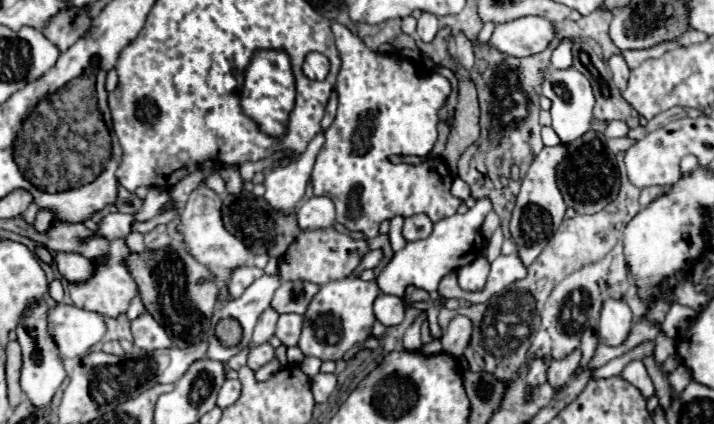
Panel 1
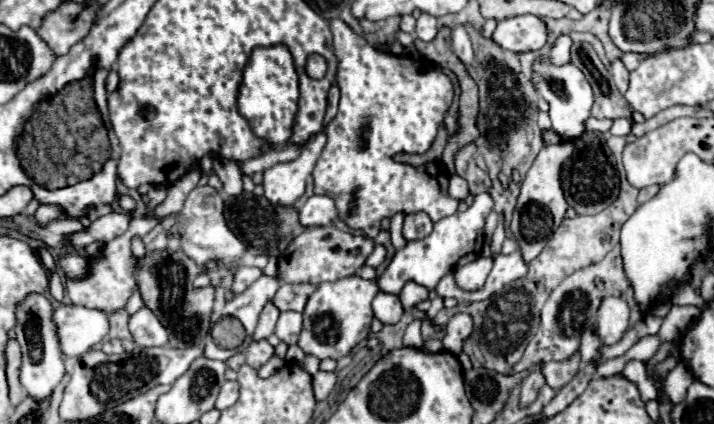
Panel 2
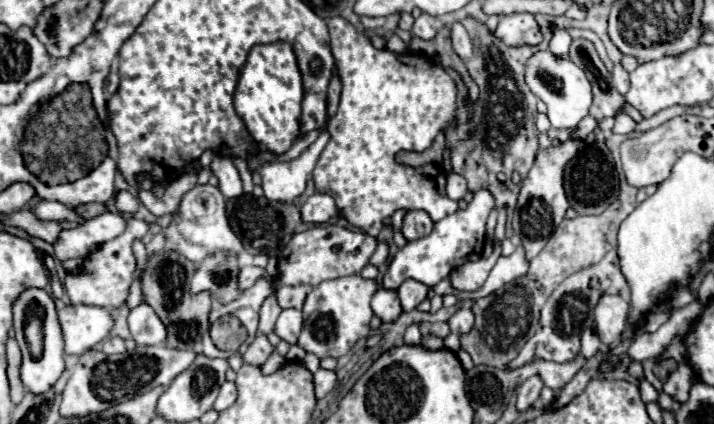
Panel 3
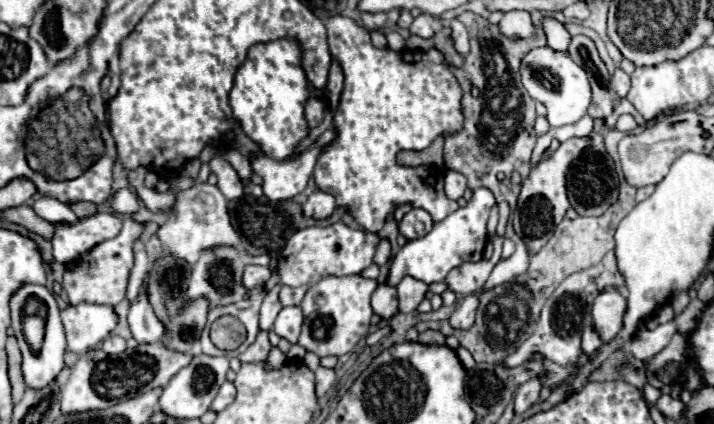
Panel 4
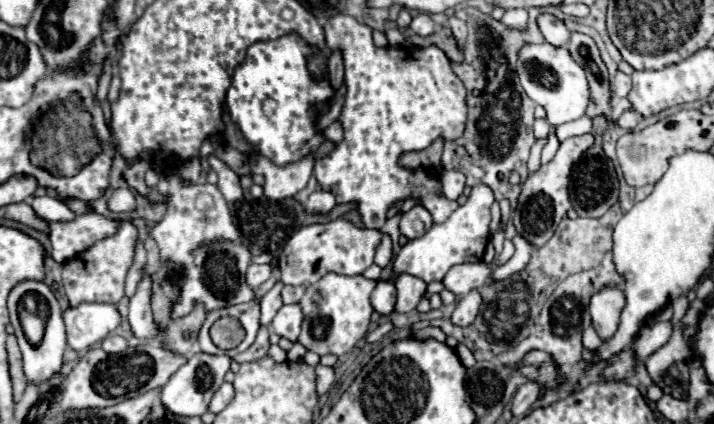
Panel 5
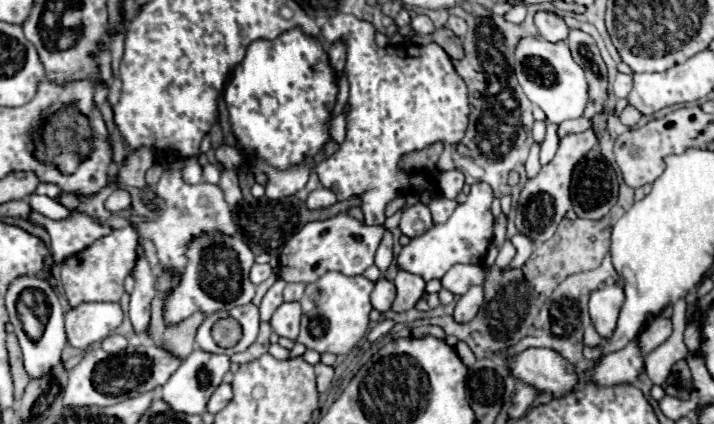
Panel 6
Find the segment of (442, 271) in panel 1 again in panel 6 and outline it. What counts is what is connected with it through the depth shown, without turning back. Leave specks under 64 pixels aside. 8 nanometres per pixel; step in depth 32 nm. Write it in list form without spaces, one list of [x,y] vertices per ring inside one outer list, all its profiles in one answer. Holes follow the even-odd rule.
[[[478,182],[470,188],[468,200],[458,204],[454,214],[444,224],[434,224],[428,232],[418,238],[412,238],[398,256],[398,268],[410,274],[422,276],[428,280],[440,280],[454,264],[480,264],[484,262],[486,248],[492,240],[494,216],[490,212],[490,204],[494,200],[492,188],[484,182]]]

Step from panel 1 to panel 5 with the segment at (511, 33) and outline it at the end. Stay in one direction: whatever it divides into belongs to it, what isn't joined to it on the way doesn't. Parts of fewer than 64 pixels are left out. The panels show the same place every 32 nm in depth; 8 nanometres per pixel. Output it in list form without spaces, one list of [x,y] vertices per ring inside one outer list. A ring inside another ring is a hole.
[[[516,8],[516,10],[508,10],[502,18],[502,24],[508,28],[508,30],[520,30],[520,32],[526,32],[528,30],[528,12],[522,10],[522,8]]]

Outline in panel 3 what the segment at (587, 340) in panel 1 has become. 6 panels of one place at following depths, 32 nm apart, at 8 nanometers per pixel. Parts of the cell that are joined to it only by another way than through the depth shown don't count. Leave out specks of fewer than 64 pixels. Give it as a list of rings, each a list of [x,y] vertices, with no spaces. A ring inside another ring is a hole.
[[[584,330],[580,354],[588,360],[588,358],[592,358],[596,352],[600,352],[600,350],[602,350],[602,342],[600,342],[600,338],[596,336],[596,332],[594,332],[594,330]]]

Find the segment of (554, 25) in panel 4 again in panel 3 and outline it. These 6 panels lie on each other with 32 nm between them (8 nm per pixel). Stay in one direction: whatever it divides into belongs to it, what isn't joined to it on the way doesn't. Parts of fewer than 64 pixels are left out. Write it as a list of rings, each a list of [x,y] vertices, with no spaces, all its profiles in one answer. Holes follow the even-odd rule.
[[[556,30],[554,38],[550,40],[550,52],[558,58],[558,60],[568,60],[568,48],[572,44],[572,38],[568,32],[564,30]]]

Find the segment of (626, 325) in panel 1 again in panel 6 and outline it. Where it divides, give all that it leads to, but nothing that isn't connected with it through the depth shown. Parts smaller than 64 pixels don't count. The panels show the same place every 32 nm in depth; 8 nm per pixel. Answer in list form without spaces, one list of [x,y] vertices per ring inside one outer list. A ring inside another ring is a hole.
[[[604,284],[590,296],[590,316],[596,332],[610,338],[616,330],[618,314],[624,304],[624,292],[618,284]]]

